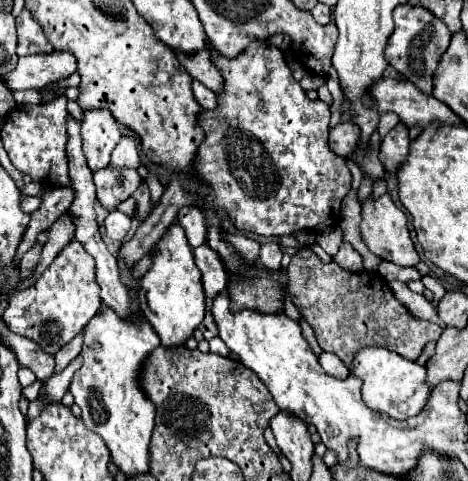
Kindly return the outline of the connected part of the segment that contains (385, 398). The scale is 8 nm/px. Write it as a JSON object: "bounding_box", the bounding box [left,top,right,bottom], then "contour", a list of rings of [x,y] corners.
{"bounding_box":[352,346,430,420],"contour":[[[368,346],[356,352],[352,362],[352,374],[364,382],[362,400],[372,410],[388,414],[390,418],[396,418],[396,420],[406,420],[418,414],[430,396],[430,388],[426,386],[424,366],[410,362],[398,356],[396,352],[380,348],[380,346]]]}

